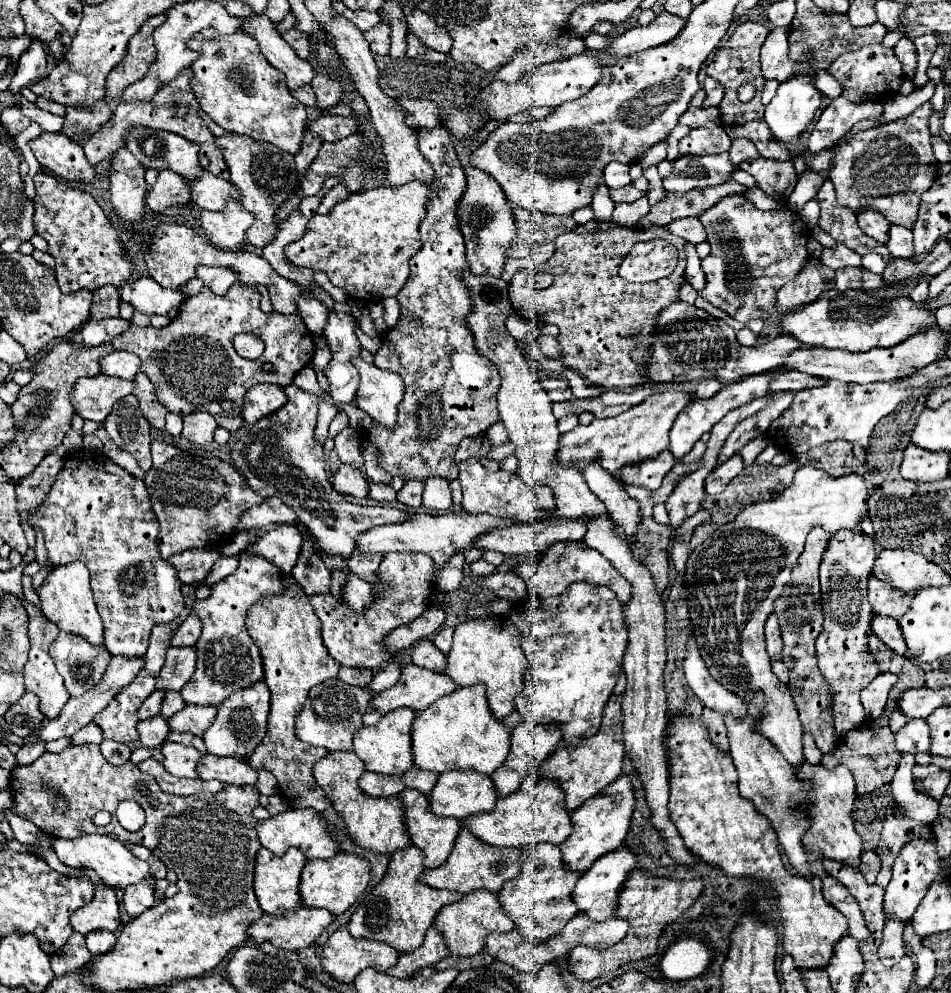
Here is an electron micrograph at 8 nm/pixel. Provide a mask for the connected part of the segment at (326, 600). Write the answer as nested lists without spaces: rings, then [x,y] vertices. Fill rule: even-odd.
[[[390,552],[384,556],[380,564],[380,584],[392,590],[380,594],[378,600],[374,600],[372,608],[368,608],[368,612],[356,614],[348,606],[338,604],[330,594],[312,596],[310,604],[322,622],[324,644],[328,652],[334,656],[334,660],[338,660],[342,666],[352,668],[378,668],[388,658],[392,658],[392,654],[382,650],[380,642],[392,628],[410,624],[424,612],[424,608],[428,608],[428,596],[432,592],[432,584],[428,580],[432,572],[434,572],[434,560],[426,554]]]

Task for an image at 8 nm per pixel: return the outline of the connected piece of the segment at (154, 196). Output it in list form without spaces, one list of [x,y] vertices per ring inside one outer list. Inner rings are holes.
[[[162,170],[158,182],[152,186],[150,194],[146,196],[146,206],[152,212],[162,212],[168,206],[190,202],[190,196],[192,196],[190,186],[180,174],[172,170]]]

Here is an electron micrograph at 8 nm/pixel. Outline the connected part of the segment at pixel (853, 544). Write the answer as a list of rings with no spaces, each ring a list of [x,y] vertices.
[[[836,532],[830,538],[820,564],[824,626],[816,638],[816,658],[824,680],[830,682],[828,694],[832,698],[832,716],[838,736],[864,724],[864,710],[858,694],[880,672],[876,660],[868,652],[874,612],[866,598],[866,582],[876,560],[874,546],[874,540],[864,532]]]

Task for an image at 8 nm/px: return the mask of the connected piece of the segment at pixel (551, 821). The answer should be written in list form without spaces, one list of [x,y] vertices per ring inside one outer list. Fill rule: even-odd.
[[[542,776],[532,786],[526,788],[524,784],[514,794],[498,798],[494,812],[474,814],[466,818],[462,824],[468,826],[470,832],[486,844],[510,846],[510,848],[520,848],[520,846],[538,844],[538,842],[562,844],[574,828],[570,820],[570,810],[566,808],[566,802],[564,802],[564,792],[560,782],[552,778],[542,778]]]

